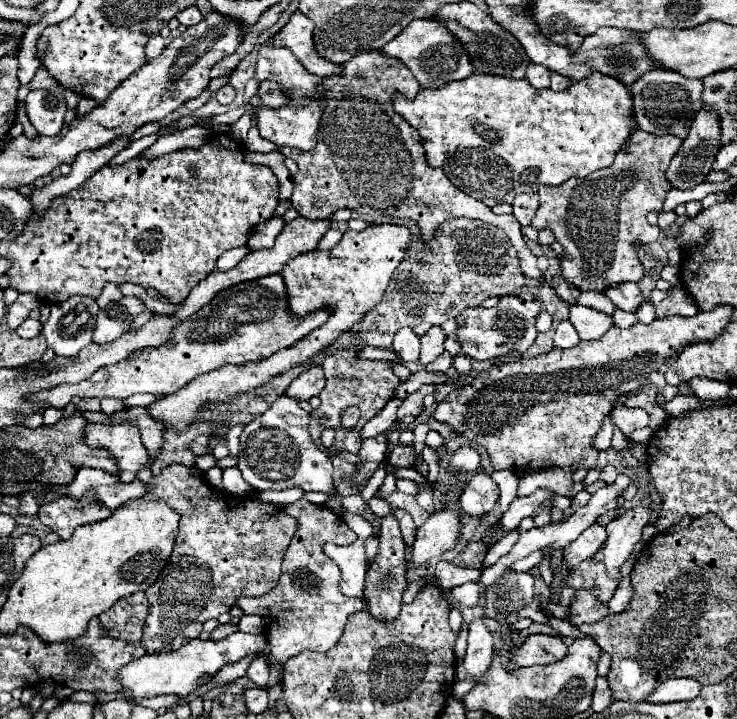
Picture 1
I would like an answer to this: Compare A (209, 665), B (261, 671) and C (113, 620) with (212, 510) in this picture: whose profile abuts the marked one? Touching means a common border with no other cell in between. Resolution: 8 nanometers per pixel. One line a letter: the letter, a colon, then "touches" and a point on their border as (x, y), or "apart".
A: touches (172, 650)
B: apart
C: touches (146, 616)

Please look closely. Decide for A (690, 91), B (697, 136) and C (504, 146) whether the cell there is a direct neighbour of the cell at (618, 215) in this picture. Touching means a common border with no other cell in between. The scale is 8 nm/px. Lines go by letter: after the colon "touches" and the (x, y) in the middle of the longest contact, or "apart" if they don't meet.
A: touches (658, 135)
B: touches (669, 164)
C: touches (592, 171)

